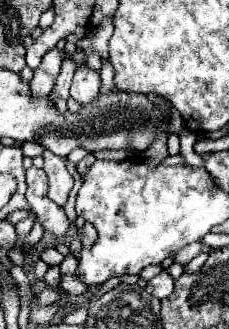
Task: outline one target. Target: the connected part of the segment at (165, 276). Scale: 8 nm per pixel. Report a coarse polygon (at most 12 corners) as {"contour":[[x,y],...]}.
{"contour":[[167,270],[147,282],[159,300],[171,296],[175,280]]}

